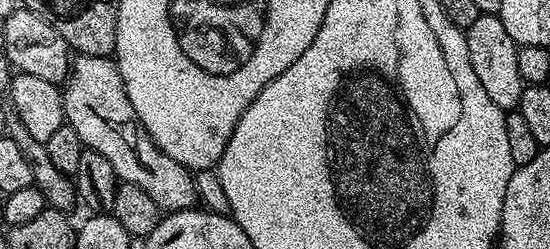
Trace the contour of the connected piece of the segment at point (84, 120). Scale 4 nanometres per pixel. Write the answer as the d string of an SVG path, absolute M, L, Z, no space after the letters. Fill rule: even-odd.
M76 55L71 60L70 74L62 94L67 126L78 133L87 150L102 153L102 157L114 165L117 180L146 189L164 213L187 211L197 202L193 172L178 165L174 157L166 157L166 153L154 145L144 126L136 120L134 105L130 105L130 97L126 97L115 58Z

